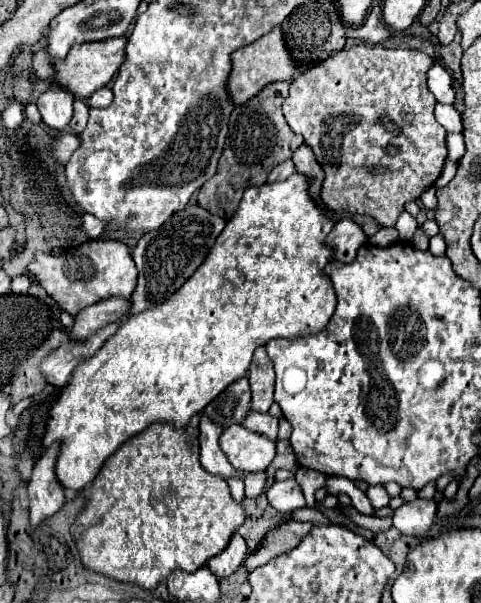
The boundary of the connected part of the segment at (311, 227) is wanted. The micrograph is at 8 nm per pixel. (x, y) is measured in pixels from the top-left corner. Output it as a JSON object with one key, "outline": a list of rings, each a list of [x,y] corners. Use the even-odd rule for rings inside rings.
{"outline":[[[294,173],[284,181],[278,183],[266,183],[262,187],[250,187],[244,191],[244,197],[236,209],[236,213],[232,215],[232,219],[226,223],[224,233],[220,233],[220,237],[216,239],[216,245],[212,247],[212,253],[208,253],[208,257],[204,259],[204,265],[200,265],[200,269],[180,287],[180,293],[176,293],[176,297],[170,297],[164,305],[160,305],[160,309],[148,309],[148,313],[140,313],[140,317],[132,317],[132,321],[126,321],[120,331],[116,331],[106,343],[104,347],[92,355],[88,361],[82,361],[76,367],[76,373],[72,373],[72,379],[68,381],[68,385],[62,389],[62,395],[58,397],[58,401],[52,405],[50,409],[50,419],[48,419],[48,429],[44,435],[44,447],[50,447],[54,441],[62,441],[62,449],[56,461],[56,477],[62,481],[62,485],[66,489],[84,489],[90,481],[94,481],[96,473],[100,471],[100,467],[104,465],[104,461],[116,453],[120,449],[120,445],[124,445],[132,435],[142,433],[144,429],[148,429],[152,423],[156,421],[168,421],[174,427],[184,427],[194,415],[202,413],[202,409],[214,401],[228,385],[232,385],[234,381],[242,379],[248,375],[250,369],[250,361],[252,361],[252,353],[266,345],[270,339],[276,337],[286,337],[286,339],[294,339],[294,337],[310,337],[318,331],[322,331],[336,307],[336,295],[334,289],[330,285],[330,279],[324,273],[324,267],[328,265],[328,261],[334,259],[334,249],[330,245],[326,245],[326,237],[328,233],[334,229],[334,217],[332,213],[328,213],[328,207],[322,201],[314,201],[312,193],[310,193],[310,179],[304,173]],[[228,269],[238,269],[244,275],[244,283],[240,287],[234,287],[232,283],[228,283],[224,279],[224,273]]]}

